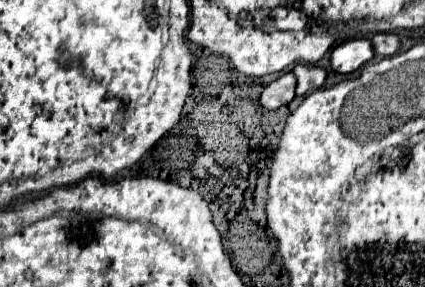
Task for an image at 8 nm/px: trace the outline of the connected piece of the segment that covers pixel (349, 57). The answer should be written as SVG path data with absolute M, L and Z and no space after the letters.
M350 39L340 43L330 57L332 69L338 73L354 73L362 65L374 61L374 45L370 39Z

